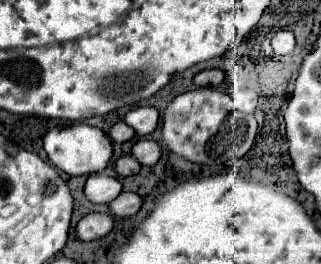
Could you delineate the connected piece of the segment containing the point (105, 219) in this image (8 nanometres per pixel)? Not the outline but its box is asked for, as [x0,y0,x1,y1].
[76,213,114,241]

